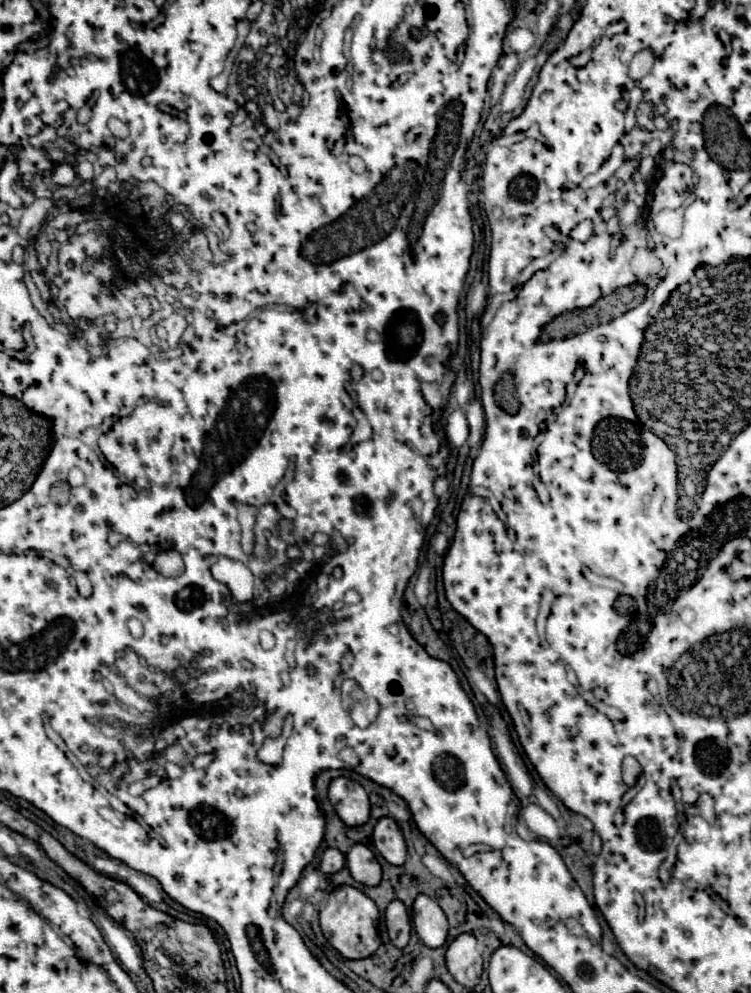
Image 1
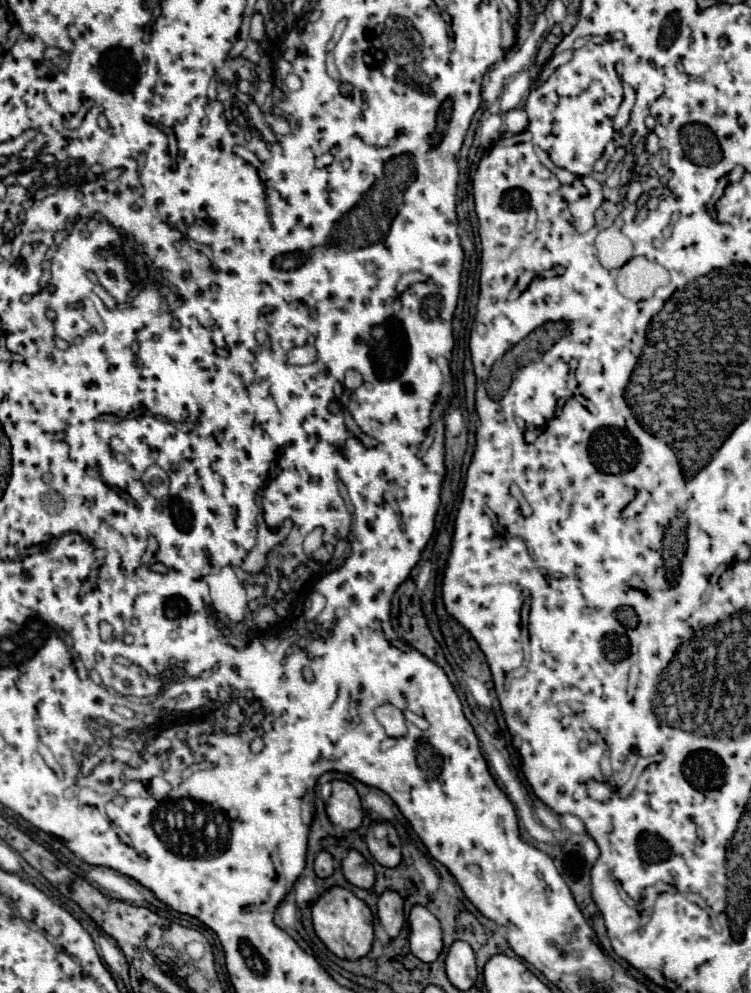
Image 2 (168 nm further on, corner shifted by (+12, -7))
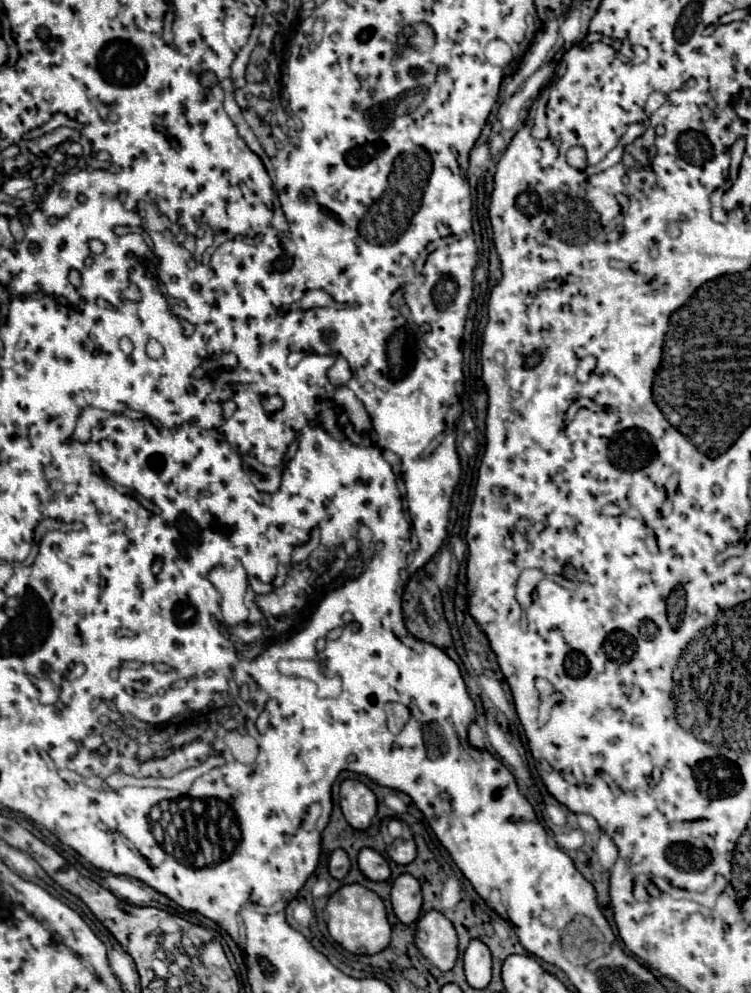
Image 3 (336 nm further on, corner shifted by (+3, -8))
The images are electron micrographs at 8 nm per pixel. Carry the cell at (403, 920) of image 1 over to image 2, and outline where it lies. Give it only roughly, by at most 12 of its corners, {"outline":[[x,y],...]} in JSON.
{"outline":[[383,892],[377,918],[389,938],[397,938],[405,922],[403,898]]}

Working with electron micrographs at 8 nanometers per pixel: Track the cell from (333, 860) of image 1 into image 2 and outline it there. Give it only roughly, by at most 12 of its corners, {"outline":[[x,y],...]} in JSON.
{"outline":[[329,852],[315,858],[315,874],[327,878],[333,874],[333,858]]}

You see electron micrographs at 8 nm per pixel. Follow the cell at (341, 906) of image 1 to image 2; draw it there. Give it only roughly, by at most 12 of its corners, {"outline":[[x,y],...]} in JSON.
{"outline":[[345,888],[313,904],[313,928],[341,960],[373,944],[369,906]]}

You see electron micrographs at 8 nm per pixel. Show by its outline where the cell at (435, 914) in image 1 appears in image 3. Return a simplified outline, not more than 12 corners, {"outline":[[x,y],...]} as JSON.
{"outline":[[428,911],[416,923],[416,947],[440,971],[458,959],[454,925]]}

